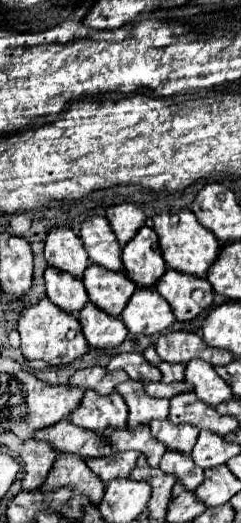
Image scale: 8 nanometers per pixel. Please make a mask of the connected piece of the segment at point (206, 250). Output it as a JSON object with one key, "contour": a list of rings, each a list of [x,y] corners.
{"contour":[[[181,209],[175,215],[171,215],[167,211],[155,215],[153,217],[153,229],[159,235],[159,247],[161,247],[163,259],[169,267],[173,267],[175,271],[181,271],[181,273],[191,273],[191,275],[205,277],[207,269],[217,259],[221,243],[219,243],[219,239],[215,239],[215,235],[211,231],[207,231],[197,221],[197,217],[191,209]]]}

